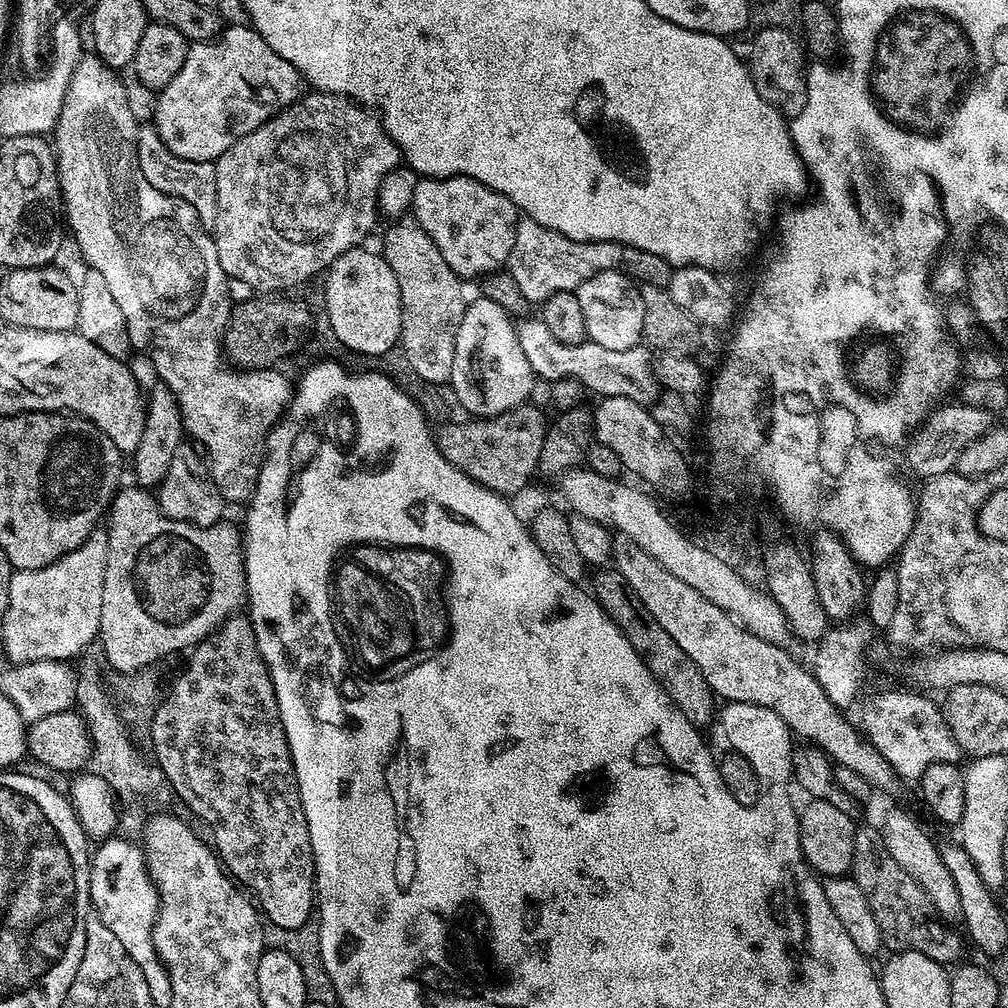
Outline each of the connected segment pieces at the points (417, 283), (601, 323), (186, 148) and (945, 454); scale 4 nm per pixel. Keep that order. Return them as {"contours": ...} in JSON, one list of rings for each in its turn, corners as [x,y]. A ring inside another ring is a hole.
{"contours":[[[[411,214],[393,219],[389,224],[392,225],[384,232],[382,255],[390,270],[394,270],[402,294],[402,330],[398,347],[410,366],[414,366],[418,378],[426,378],[426,382],[437,386],[447,385],[454,370],[458,326],[462,314],[466,314],[474,301],[481,299],[482,292],[476,285],[479,283],[454,274],[454,270],[446,266],[446,258],[442,258],[430,234],[422,230]]],[[[619,271],[603,272],[582,282],[582,286],[578,286],[575,293],[582,305],[582,314],[586,317],[588,340],[591,343],[606,346],[606,350],[630,350],[641,343],[644,331],[642,305],[639,291],[632,280],[622,278]],[[631,324],[632,329],[628,332]]],[[[225,27],[216,39],[193,43],[182,68],[159,89],[154,127],[178,158],[214,162],[281,108],[296,103],[302,95],[300,84],[300,71],[270,50],[255,28]]],[[[961,402],[948,403],[937,407],[920,427],[911,433],[907,441],[908,464],[912,467],[913,474],[920,476],[919,478],[953,471],[959,455],[993,427],[993,417],[988,412]]]]}

